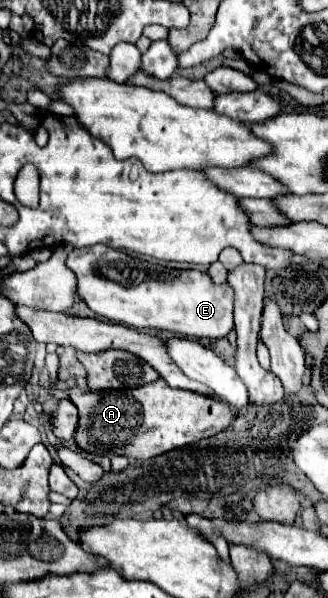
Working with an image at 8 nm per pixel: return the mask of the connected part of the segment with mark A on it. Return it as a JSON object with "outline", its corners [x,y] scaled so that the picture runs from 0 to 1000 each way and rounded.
{"outline":[[[488,630],[470,640],[402,654],[311,654],[256,657],[238,647],[213,654],[213,667],[244,687],[232,741],[262,754],[360,758],[421,771],[463,768],[518,751],[646,731],[683,721],[726,694],[713,681],[665,664],[610,661],[567,651],[524,651]]]}

